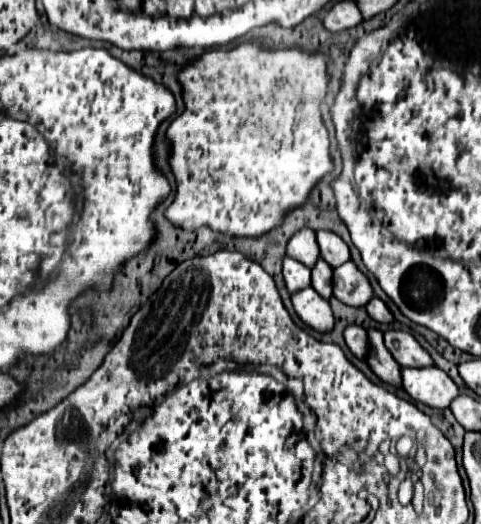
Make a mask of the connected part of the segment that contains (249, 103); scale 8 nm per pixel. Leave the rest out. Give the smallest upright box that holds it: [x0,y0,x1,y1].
[165,40,333,236]

